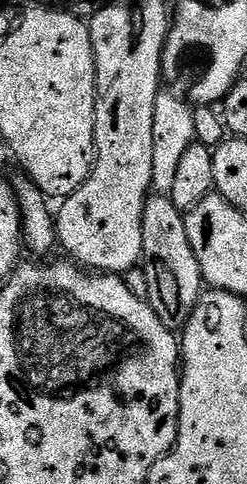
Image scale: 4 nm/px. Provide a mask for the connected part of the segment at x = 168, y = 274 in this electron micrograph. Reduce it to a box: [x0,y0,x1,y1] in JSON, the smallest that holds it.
[143,195,203,331]

